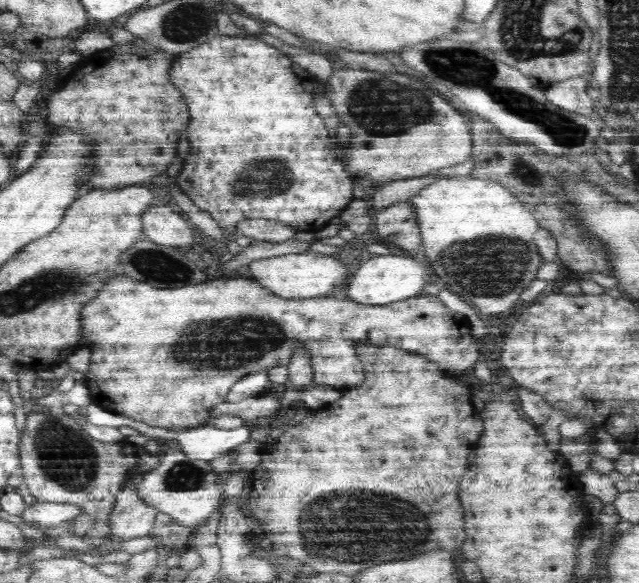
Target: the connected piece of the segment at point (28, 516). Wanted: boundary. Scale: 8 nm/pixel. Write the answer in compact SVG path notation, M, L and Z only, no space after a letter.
M43 503L28 506L23 512L23 521L35 528L55 527L63 521L72 520L82 513L82 507L71 503Z

